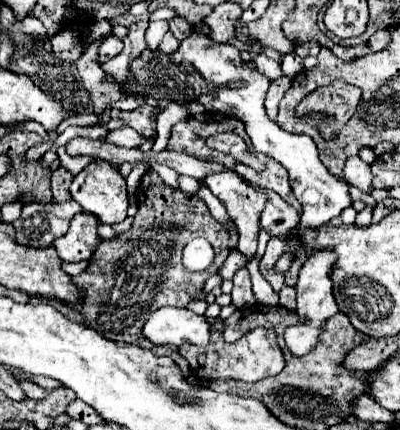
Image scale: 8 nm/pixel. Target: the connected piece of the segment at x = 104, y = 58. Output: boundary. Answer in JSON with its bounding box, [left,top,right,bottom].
[98,35,124,64]

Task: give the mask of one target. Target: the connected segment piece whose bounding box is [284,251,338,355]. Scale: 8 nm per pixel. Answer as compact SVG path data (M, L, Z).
M312 253L310 257L306 257L302 269L300 269L300 277L296 283L296 291L298 291L298 305L296 305L296 315L300 319L300 323L292 325L284 331L284 341L286 347L294 353L294 355L306 355L314 349L314 345L318 343L318 335L322 333L324 323L328 321L328 317L338 313L338 305L334 301L332 295L332 281L330 281L330 269L334 265L334 253Z

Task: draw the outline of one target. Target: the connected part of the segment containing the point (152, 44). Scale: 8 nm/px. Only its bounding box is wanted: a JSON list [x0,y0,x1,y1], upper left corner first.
[146,21,168,51]

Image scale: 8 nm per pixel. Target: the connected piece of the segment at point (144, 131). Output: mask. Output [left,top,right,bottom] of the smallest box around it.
[110,105,160,137]

